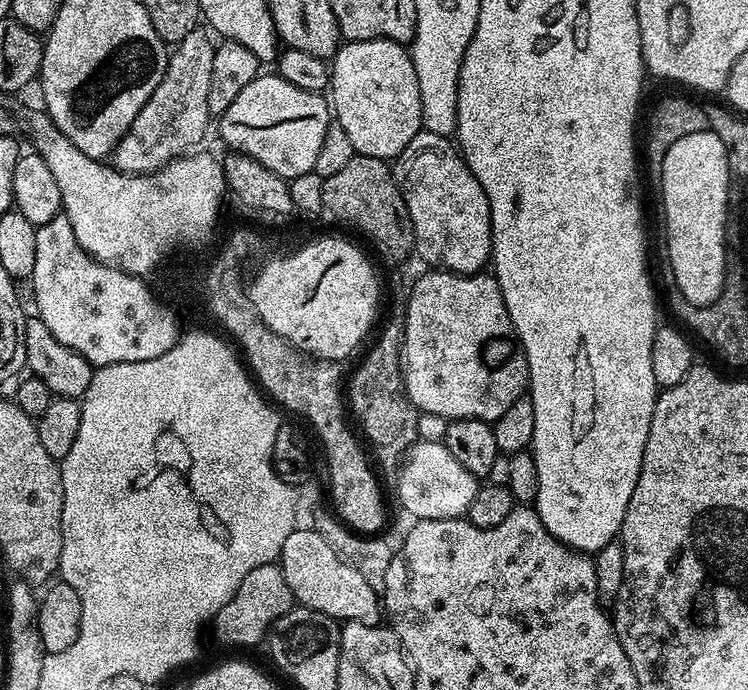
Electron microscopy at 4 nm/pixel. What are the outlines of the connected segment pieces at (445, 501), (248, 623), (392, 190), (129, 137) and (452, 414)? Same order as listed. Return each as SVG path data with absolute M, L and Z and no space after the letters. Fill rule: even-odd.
M417 439L408 450L396 480L396 496L400 504L416 520L458 520L467 513L478 487L474 477L450 454L450 450L439 439Z
M279 563L263 564L258 570L250 570L246 578L242 578L242 586L230 598L222 610L218 610L214 627L216 636L224 644L256 644L265 639L272 623L282 614L286 614L294 607L292 591L286 586L286 578L282 574Z
M352 156L338 174L324 177L322 202L325 213L329 212L334 219L369 236L376 243L377 250L384 256L393 256L393 261L402 261L413 251L412 224L408 221L404 193L389 161Z
M197 28L173 47L169 53L166 74L163 75L158 89L154 90L151 100L139 111L139 116L134 118L110 157L117 171L132 175L154 172L193 149L190 147L197 147L204 142L200 134L208 134L208 122L212 119L209 94L216 52L215 43L209 37L211 35L205 29Z
M428 270L417 278L409 294L408 313L405 315L404 342L401 362L404 389L412 404L421 413L441 416L444 422L454 420L486 420L494 422L514 406L519 396L525 395L528 363L516 331L510 322L502 290L495 275L473 274L459 276L447 270Z

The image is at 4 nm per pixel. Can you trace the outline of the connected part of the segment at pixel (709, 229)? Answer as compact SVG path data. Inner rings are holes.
M705 130L698 134L686 134L686 138L680 138L666 150L658 181L660 196L664 199L664 236L668 239L666 264L673 270L673 280L677 283L682 298L699 308L713 304L724 292L724 242L730 182L728 148L716 133Z

